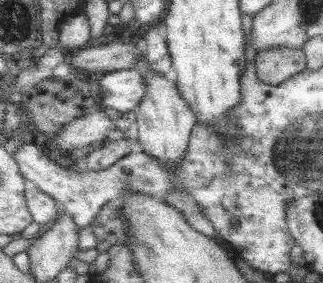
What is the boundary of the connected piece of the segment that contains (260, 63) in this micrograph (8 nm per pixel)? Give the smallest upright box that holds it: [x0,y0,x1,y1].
[254,49,306,85]

